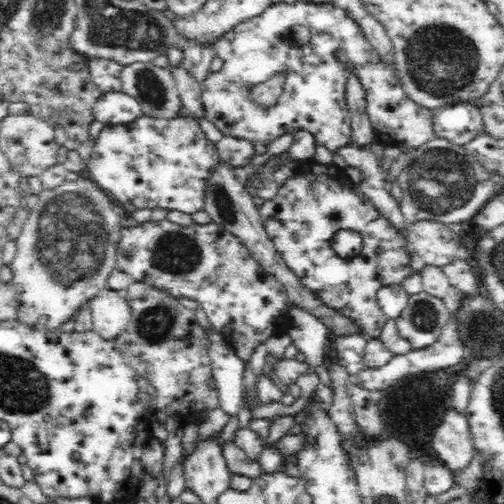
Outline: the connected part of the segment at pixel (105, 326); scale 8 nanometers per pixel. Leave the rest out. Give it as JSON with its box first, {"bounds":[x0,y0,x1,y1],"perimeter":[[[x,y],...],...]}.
{"bounds":[88,289,131,339],"perimeter":[[[104,289],[95,298],[88,300],[88,306],[92,315],[92,331],[99,336],[104,339],[115,339],[126,331],[131,317],[131,309],[121,292]]]}

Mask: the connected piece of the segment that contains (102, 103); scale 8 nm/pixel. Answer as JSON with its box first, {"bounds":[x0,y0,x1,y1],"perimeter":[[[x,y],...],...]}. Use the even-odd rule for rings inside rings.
{"bounds":[92,91,143,124],"perimeter":[[[121,91],[102,92],[92,104],[93,118],[104,124],[126,124],[143,114],[136,97]]]}

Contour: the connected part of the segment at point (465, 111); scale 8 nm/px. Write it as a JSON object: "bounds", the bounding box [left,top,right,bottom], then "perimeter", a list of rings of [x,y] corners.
{"bounds":[431,101,483,145],"perimeter":[[[469,101],[448,104],[431,111],[435,134],[454,144],[463,145],[472,140],[483,122],[481,110]]]}

